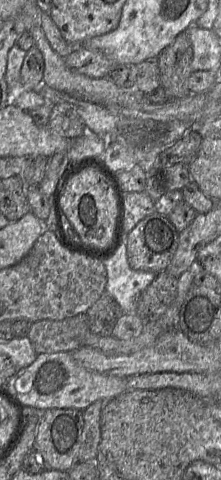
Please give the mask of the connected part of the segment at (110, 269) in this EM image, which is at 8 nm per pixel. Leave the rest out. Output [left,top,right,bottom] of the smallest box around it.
[103,236,157,314]

